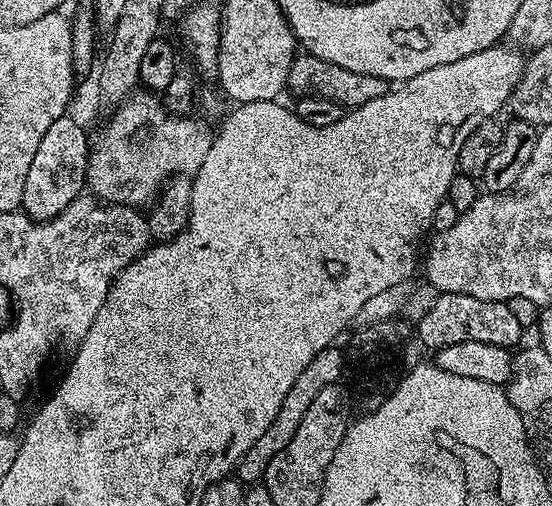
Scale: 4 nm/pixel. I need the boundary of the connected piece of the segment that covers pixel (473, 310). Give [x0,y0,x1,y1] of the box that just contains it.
[414,294,526,352]

